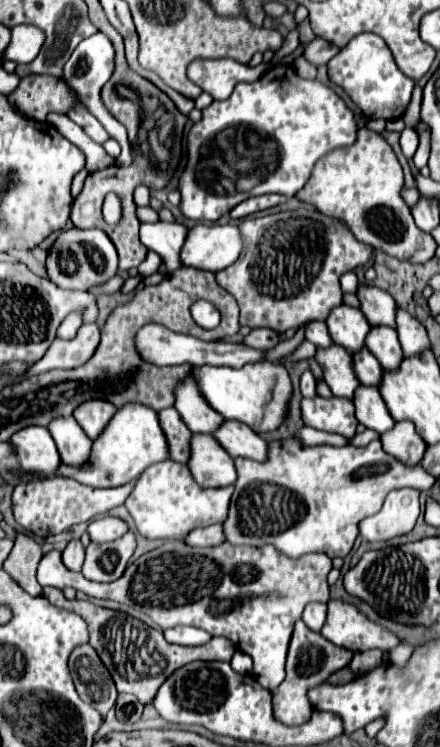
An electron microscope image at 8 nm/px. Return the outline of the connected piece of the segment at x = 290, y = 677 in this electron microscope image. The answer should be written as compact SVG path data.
M298 620L296 626L294 626L290 648L288 648L286 678L276 688L276 692L272 692L274 716L280 718L280 722L290 724L290 726L304 724L310 718L310 712L312 712L312 706L308 704L308 696L306 696L308 690L318 686L318 684L322 684L324 680L328 680L340 668L348 666L352 656L354 656L352 650L344 650L344 648L338 648L338 646L332 646L322 634L308 630L306 624L302 620Z

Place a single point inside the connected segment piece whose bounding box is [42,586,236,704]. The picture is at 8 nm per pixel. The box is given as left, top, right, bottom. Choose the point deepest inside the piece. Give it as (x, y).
(139, 659)

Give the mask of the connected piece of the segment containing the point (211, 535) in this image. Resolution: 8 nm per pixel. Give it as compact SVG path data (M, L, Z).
M222 524L198 528L196 532L190 532L186 536L186 544L192 544L192 546L216 546L216 544L222 544L224 540L226 536L222 530Z

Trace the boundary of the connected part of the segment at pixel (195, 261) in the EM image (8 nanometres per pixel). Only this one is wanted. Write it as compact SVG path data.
M196 224L188 230L180 250L182 266L218 272L228 268L242 250L242 238L236 224Z

